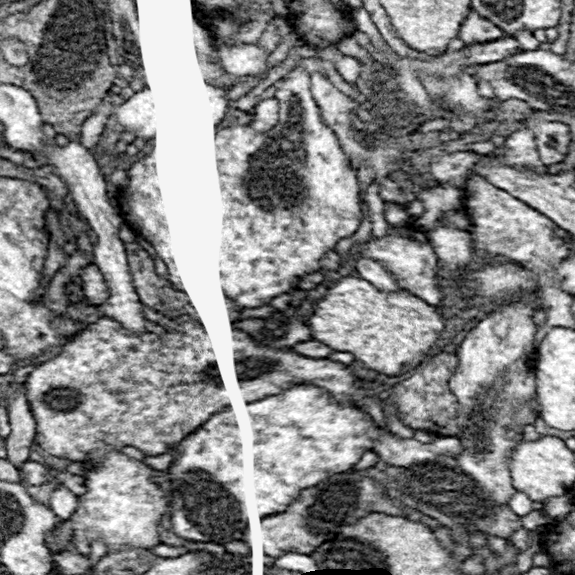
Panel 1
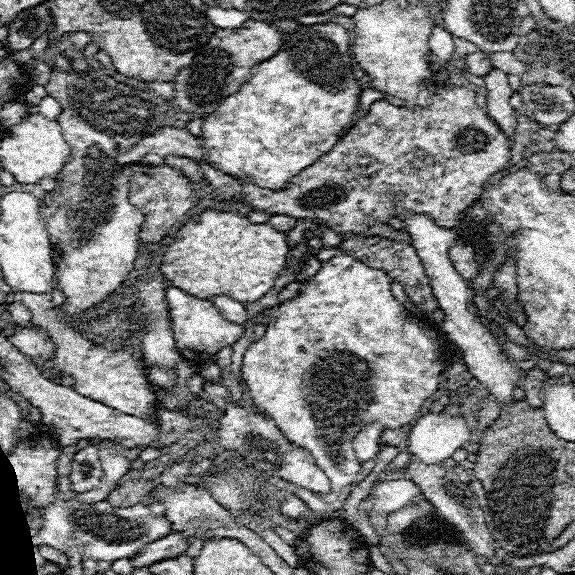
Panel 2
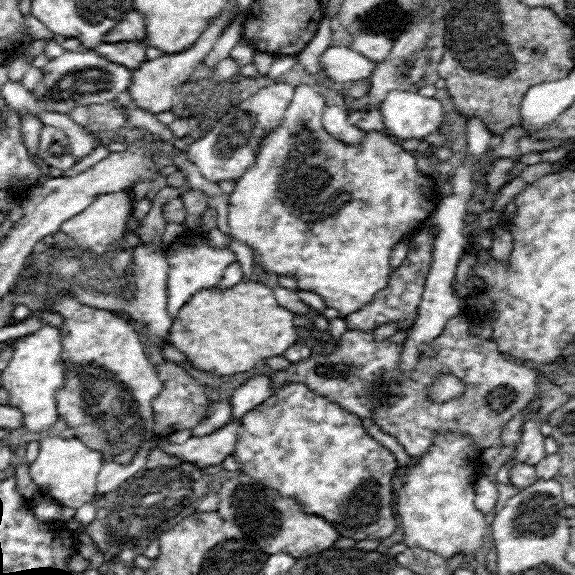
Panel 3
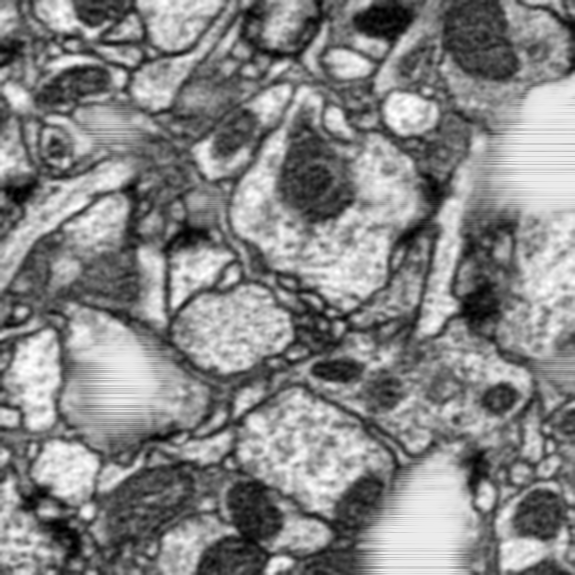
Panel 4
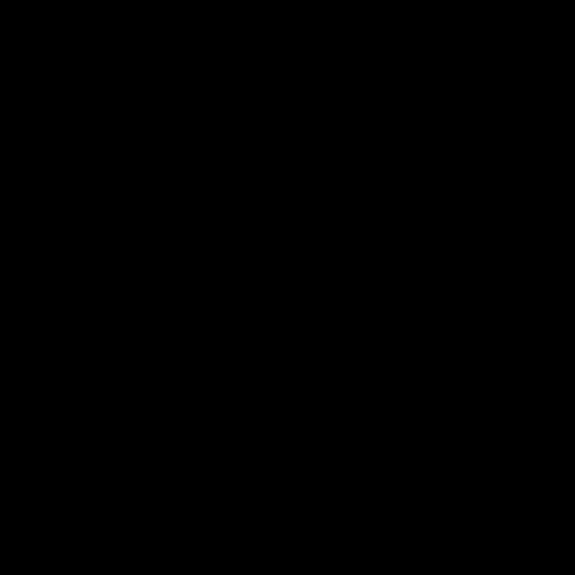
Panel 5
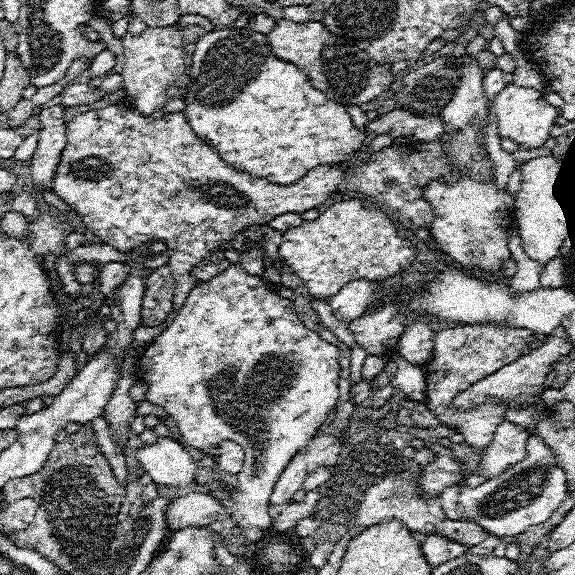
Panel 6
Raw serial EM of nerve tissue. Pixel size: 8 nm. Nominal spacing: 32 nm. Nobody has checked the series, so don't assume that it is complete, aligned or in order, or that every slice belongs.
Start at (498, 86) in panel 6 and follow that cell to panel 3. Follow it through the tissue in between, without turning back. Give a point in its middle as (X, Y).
(85, 514)

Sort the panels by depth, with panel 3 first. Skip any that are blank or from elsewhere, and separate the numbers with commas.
3, 4, 2, 1, 6

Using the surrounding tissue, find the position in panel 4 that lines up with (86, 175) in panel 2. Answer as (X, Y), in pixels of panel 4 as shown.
(112, 436)

